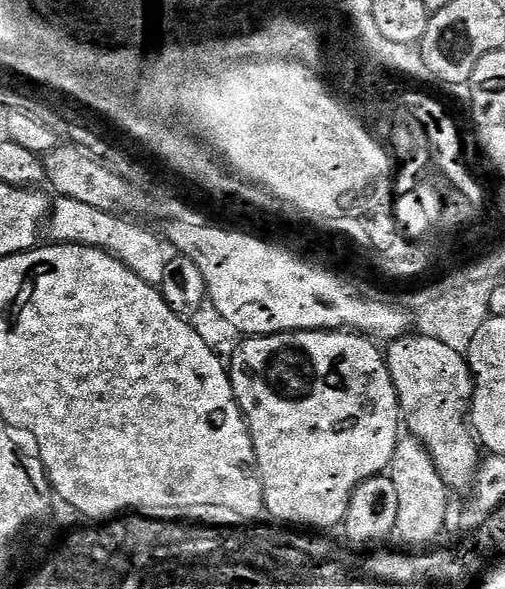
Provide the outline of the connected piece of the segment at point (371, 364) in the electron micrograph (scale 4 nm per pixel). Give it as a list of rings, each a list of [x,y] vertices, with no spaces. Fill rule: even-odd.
[[[303,330],[302,332],[276,332],[270,336],[250,336],[240,341],[242,344],[233,352],[233,361],[228,361],[227,367],[231,386],[235,390],[235,398],[241,413],[245,415],[245,421],[249,427],[249,433],[255,446],[255,458],[257,459],[257,473],[261,476],[263,486],[263,498],[265,499],[265,512],[273,515],[275,519],[282,520],[289,526],[301,526],[297,524],[310,524],[310,529],[325,530],[321,528],[333,528],[344,521],[347,514],[347,502],[351,502],[351,494],[359,482],[363,482],[372,476],[382,475],[393,462],[395,446],[403,435],[403,417],[401,403],[397,397],[395,386],[391,382],[389,367],[385,364],[385,358],[380,348],[370,337],[358,334],[352,330]]]

